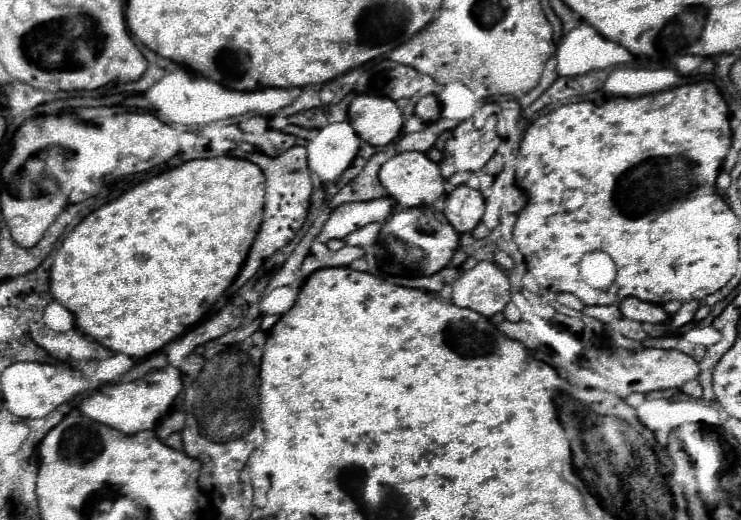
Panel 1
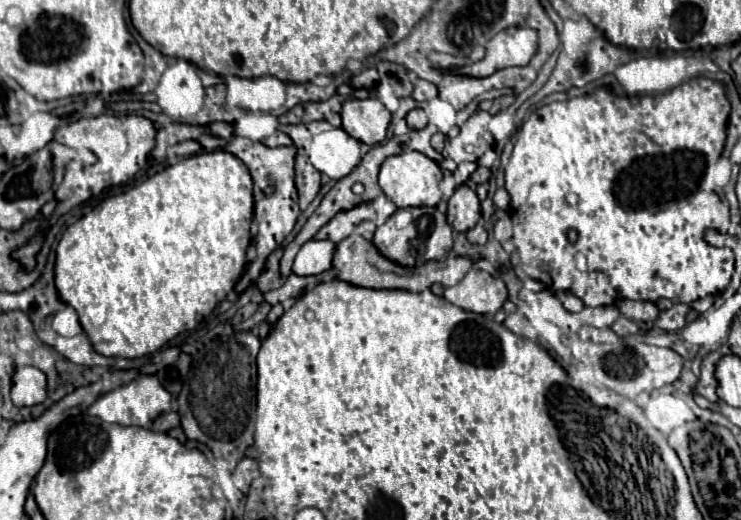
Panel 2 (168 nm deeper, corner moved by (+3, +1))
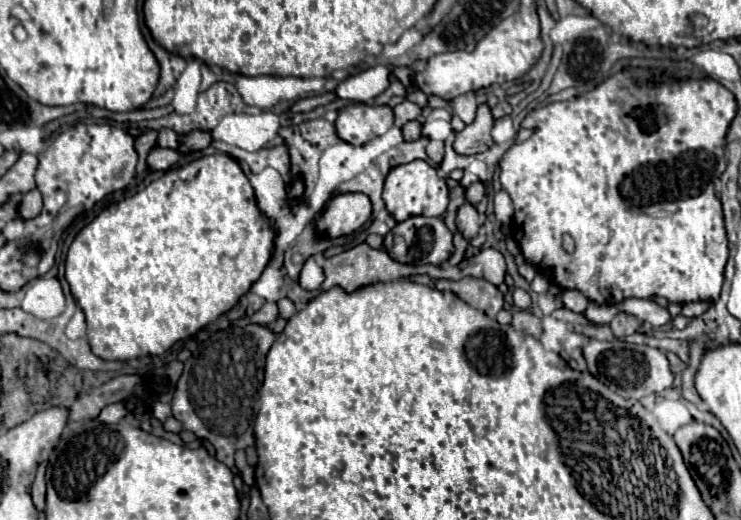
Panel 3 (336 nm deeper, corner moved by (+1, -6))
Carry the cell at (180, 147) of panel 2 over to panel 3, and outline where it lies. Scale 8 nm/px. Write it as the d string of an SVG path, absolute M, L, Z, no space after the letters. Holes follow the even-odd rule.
M155 148L149 158L147 158L147 164L149 168L153 170L169 170L173 168L175 164L179 162L179 152L177 150L171 150L171 148Z

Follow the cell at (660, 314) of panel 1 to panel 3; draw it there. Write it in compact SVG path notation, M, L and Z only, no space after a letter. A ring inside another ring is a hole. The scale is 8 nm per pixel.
M625 300L617 308L629 316L639 318L641 322L649 322L653 328L659 328L669 322L669 312L653 300Z

